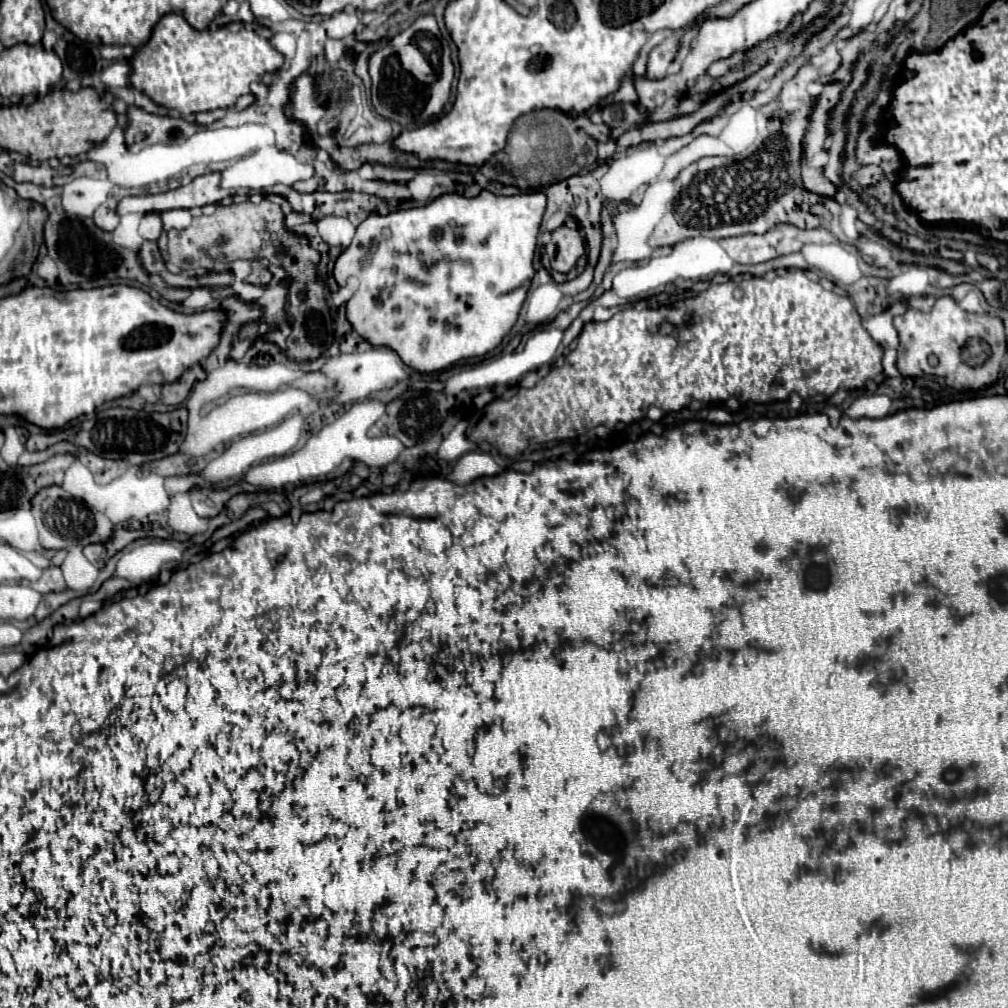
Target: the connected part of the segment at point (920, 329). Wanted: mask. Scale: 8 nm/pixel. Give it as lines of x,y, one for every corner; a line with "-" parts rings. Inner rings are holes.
938,297
934,307
926,313
918,309
908,309
904,315
894,317
894,327
900,337
898,369
902,375
914,377
918,375
918,367
920,367
922,373
938,375
954,381
958,389
980,389
998,379
998,367
1002,363
1006,349
1006,333
1000,319
960,309
952,297
-
968,337
984,339
992,347
992,357
980,367
968,367
960,359
960,349

